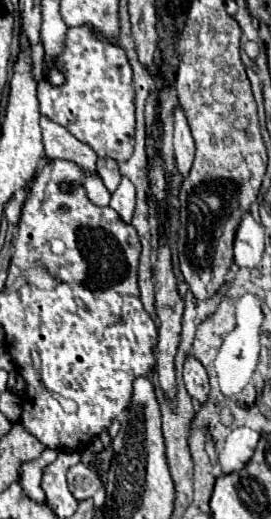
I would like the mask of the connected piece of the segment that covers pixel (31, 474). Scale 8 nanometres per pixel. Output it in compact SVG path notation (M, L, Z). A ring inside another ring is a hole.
M45 449L45 457L39 457L35 461L25 461L19 469L19 483L25 489L25 493L37 501L37 503L45 503L45 493L41 489L41 469L49 463L53 463L57 459L59 451L57 449Z

